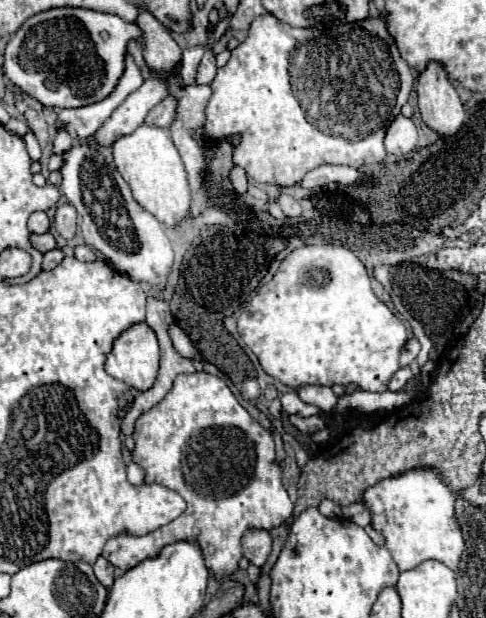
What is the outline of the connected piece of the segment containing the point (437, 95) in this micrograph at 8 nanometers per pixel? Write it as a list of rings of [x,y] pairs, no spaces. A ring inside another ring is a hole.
[[[428,64],[428,68],[420,74],[416,92],[422,120],[438,136],[450,138],[464,126],[464,106],[440,64]]]

